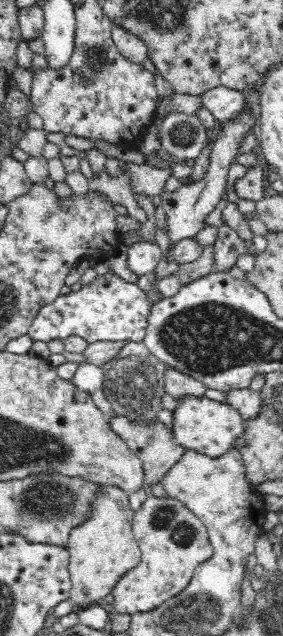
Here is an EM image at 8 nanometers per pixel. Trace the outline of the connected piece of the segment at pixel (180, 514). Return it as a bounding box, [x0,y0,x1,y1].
[111,493,214,616]

